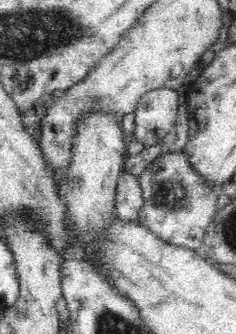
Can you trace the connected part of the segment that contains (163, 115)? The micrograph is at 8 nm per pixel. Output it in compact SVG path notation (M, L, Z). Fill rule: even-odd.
M157 88L142 95L135 108L133 137L146 146L162 142L178 120L178 92L171 88Z

